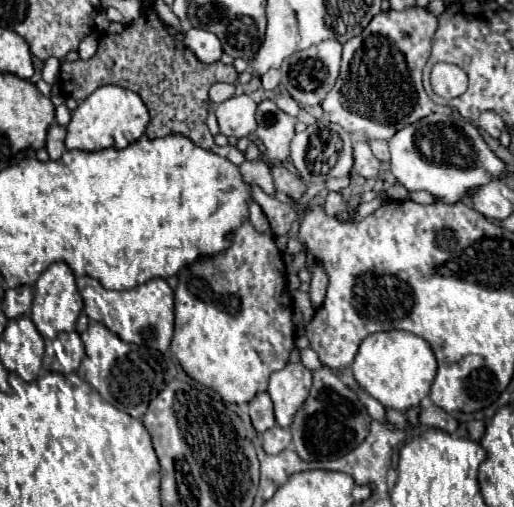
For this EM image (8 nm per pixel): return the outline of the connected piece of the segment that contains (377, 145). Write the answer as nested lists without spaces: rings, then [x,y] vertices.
[[[371,140],[369,146],[371,146],[371,152],[373,152],[373,156],[377,160],[381,160],[381,162],[387,162],[389,160],[389,148],[387,148],[387,142],[385,140]]]

